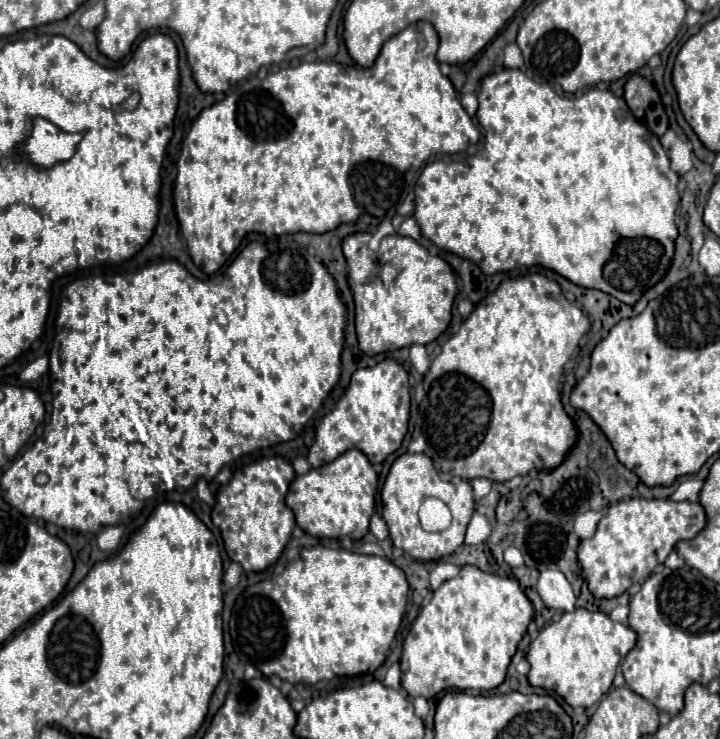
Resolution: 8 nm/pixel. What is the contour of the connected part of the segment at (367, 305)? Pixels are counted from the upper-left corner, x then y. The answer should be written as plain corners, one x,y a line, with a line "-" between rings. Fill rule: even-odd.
366,232
366,234
346,236
342,242
342,250
348,260
350,288
354,292
354,302
356,302
356,332
358,332
360,350
368,356
374,356
382,352
400,350
412,344
426,346
428,342
434,342
448,328
452,320
452,304
454,304
454,296
458,294
456,274
452,266
440,256
432,256
416,240
404,238
400,234
386,236
376,252
368,248
368,240
370,234

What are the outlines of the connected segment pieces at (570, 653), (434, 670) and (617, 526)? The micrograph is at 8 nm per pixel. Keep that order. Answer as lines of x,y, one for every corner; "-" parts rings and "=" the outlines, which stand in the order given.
576,608
570,614
566,612
558,622
544,626
538,638
532,640
526,656
530,662
528,682
558,694
574,708
590,708
610,690
616,668
632,650
632,644
636,644
636,632
632,632
632,628
612,622
602,612
=
462,566
460,574
452,580
446,580
430,598
428,604
420,610
414,620
402,648
400,668
402,668
402,688
410,698
434,698
446,688
458,690
494,690
506,678
508,664
518,650
522,636
526,634
528,624
534,618
534,608
516,578
500,578
498,574
482,572
476,566
=
632,498
608,508
608,514
598,522
592,538
582,540
578,562
588,580
588,588
596,598
616,598
632,584
648,578
656,567
668,558
680,540
692,540
704,528
704,508
698,502
674,500
644,500

